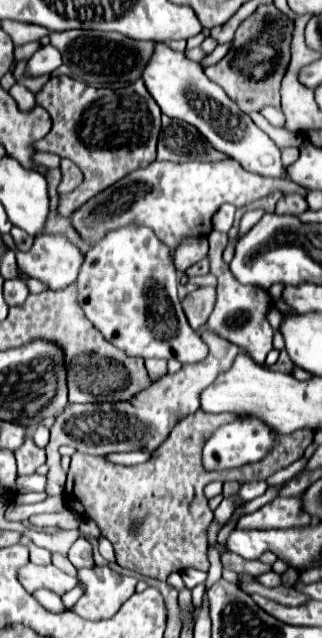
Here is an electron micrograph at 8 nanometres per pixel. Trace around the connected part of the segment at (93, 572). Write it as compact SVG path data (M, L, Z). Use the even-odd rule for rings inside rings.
M110 567L82 568L77 571L76 581L84 587L84 595L72 607L84 619L108 619L135 592L136 579L120 575Z

